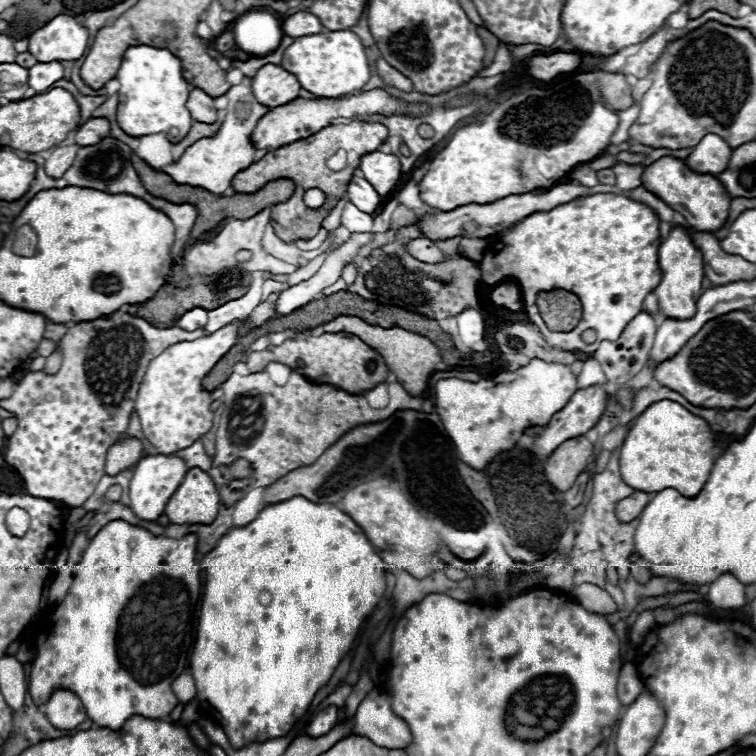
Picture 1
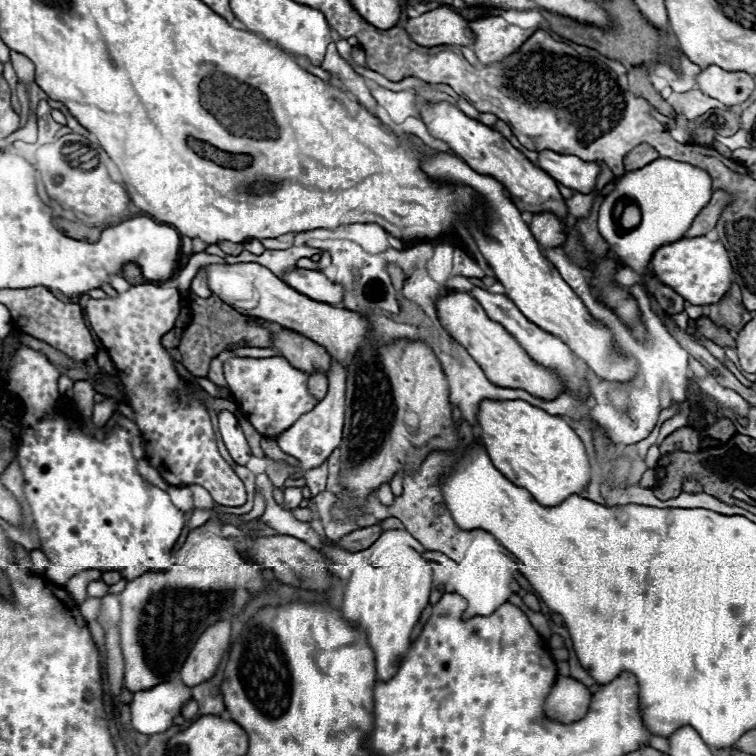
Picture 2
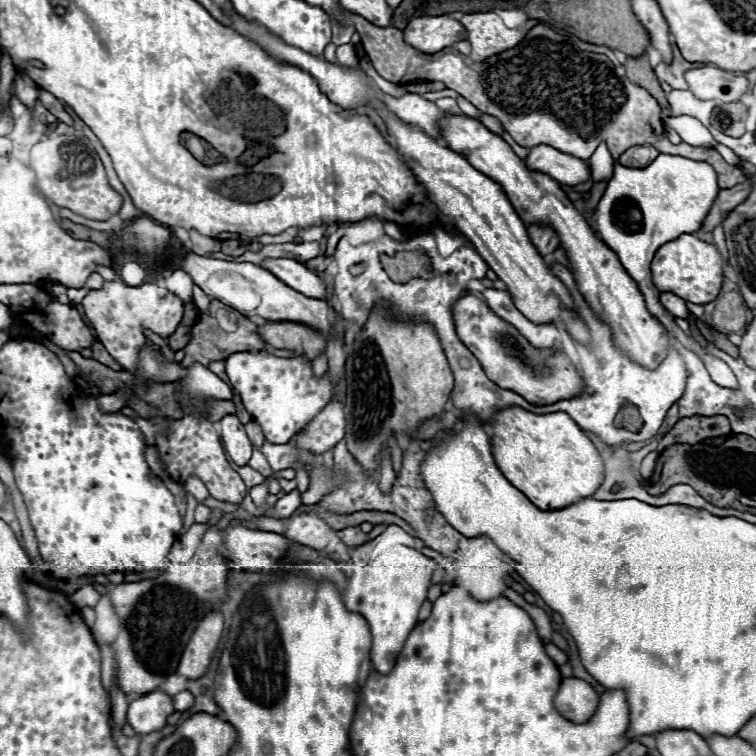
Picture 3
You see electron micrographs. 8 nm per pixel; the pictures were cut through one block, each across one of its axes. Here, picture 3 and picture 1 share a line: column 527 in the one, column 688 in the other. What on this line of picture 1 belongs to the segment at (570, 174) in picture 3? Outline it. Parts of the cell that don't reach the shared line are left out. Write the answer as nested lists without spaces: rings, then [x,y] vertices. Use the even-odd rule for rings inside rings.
[[[708,134],[700,140],[698,146],[692,148],[686,164],[700,174],[720,174],[722,170],[726,170],[732,152],[734,150],[728,146],[726,140],[716,134]]]

